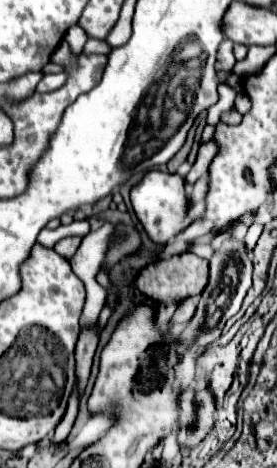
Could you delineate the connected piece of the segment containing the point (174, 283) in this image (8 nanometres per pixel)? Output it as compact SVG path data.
M187 251L187 253L171 257L169 261L159 261L155 265L145 267L135 281L135 287L139 293L143 293L159 303L171 303L171 301L181 301L185 297L201 295L201 291L207 285L207 279L209 279L209 261Z

